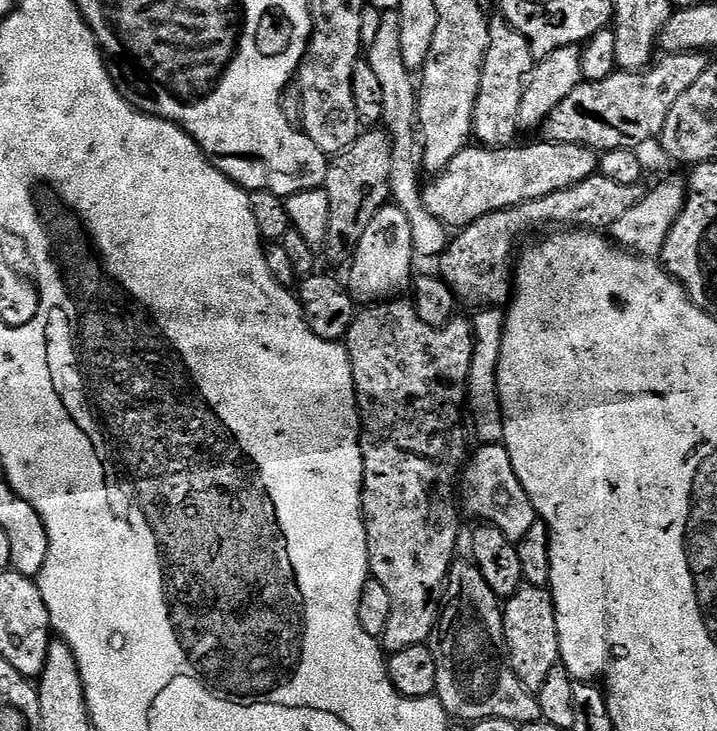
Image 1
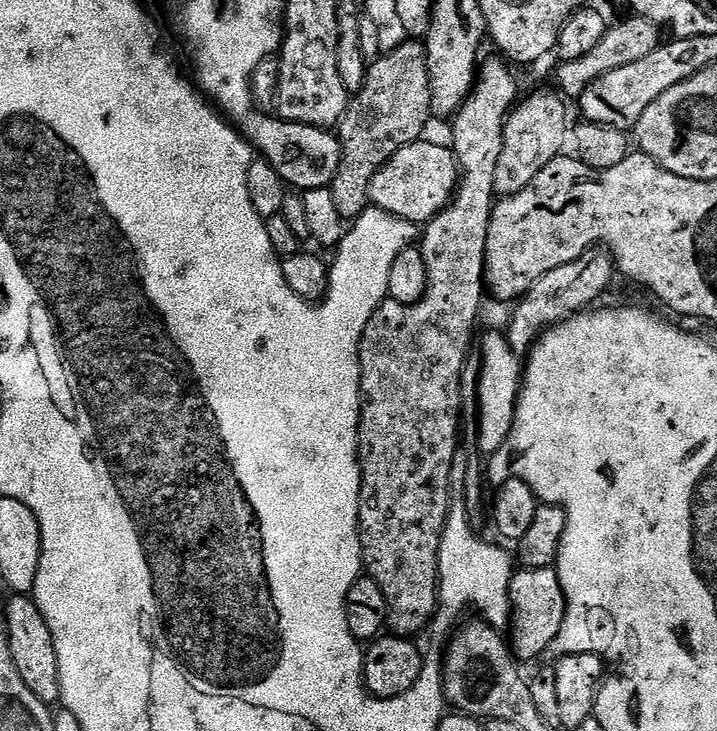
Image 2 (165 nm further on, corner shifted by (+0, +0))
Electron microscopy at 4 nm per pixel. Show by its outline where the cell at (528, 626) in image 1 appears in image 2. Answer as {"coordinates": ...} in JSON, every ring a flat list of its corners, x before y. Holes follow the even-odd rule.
{"coordinates":[[555,567,542,570,520,568,513,571,510,582,510,602,512,603,512,619,510,621,510,647,517,661,536,660,547,648,556,643,558,634,566,618,565,581,560,580]]}

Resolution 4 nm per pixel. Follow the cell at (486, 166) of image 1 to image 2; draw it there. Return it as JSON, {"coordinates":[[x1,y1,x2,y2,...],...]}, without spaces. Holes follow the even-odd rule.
{"coordinates":[[421,138,415,144,408,144,394,154,374,174,368,186,369,201,375,207,408,220,411,224,423,226,433,220,452,199,458,183,456,158,451,147,431,144,428,138]]}

